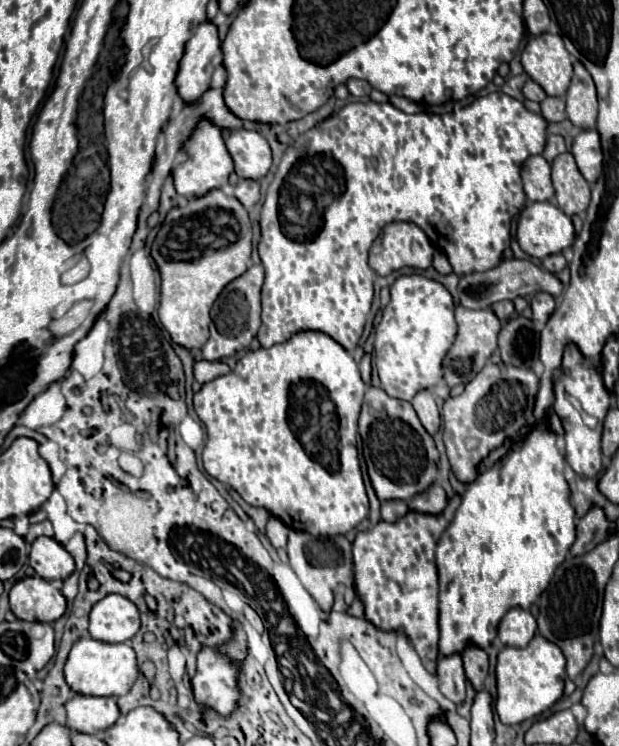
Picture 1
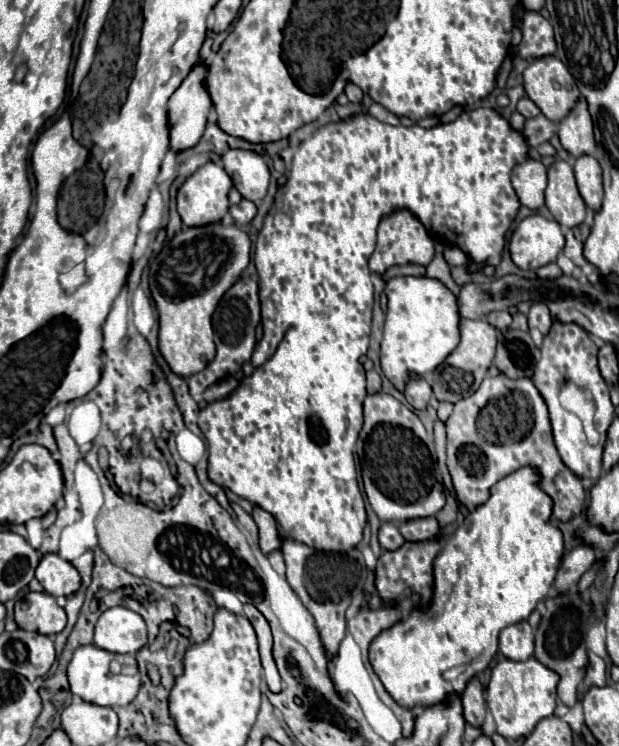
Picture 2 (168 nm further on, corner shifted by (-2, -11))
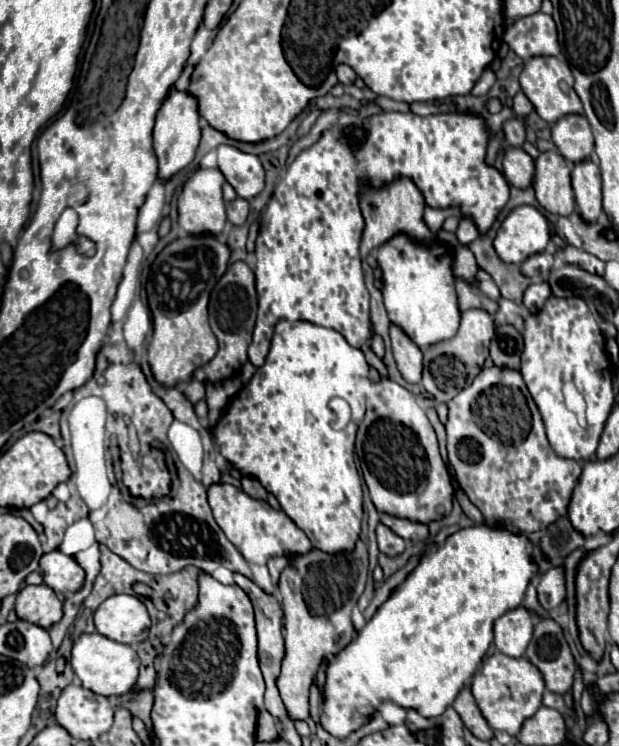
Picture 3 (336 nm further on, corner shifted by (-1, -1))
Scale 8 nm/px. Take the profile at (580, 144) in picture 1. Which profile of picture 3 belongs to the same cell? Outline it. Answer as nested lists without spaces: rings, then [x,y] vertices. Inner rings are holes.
[[[591,160],[577,162],[571,172],[575,202],[585,222],[595,222],[603,212],[601,206],[601,172]]]

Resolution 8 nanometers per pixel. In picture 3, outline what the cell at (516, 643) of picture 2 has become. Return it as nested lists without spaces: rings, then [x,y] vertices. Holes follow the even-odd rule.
[[[523,606],[505,612],[495,622],[495,646],[499,652],[507,656],[521,658],[531,640],[531,634],[533,634],[533,618]]]

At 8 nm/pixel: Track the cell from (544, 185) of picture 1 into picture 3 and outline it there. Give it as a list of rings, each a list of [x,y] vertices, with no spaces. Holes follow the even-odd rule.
[[[505,148],[503,154],[503,174],[515,188],[527,188],[535,176],[533,158],[521,148]]]

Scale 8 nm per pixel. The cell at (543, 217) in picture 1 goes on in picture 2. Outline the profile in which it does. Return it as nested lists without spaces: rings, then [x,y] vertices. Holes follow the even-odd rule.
[[[532,214],[516,226],[510,238],[510,256],[518,268],[538,270],[550,262],[556,262],[558,254],[564,250],[564,244],[566,238],[556,220]]]

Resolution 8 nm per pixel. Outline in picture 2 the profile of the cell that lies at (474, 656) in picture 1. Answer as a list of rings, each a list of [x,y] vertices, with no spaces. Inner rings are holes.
[[[476,676],[468,682],[466,690],[462,692],[462,706],[464,706],[464,718],[472,726],[480,728],[486,716],[486,700],[484,700],[482,682]]]

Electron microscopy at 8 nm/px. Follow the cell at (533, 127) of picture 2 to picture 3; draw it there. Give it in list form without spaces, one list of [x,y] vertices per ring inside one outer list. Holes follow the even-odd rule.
[[[517,118],[507,120],[503,124],[503,136],[505,136],[505,144],[521,146],[525,142],[525,126],[523,126],[523,122],[517,120]]]

